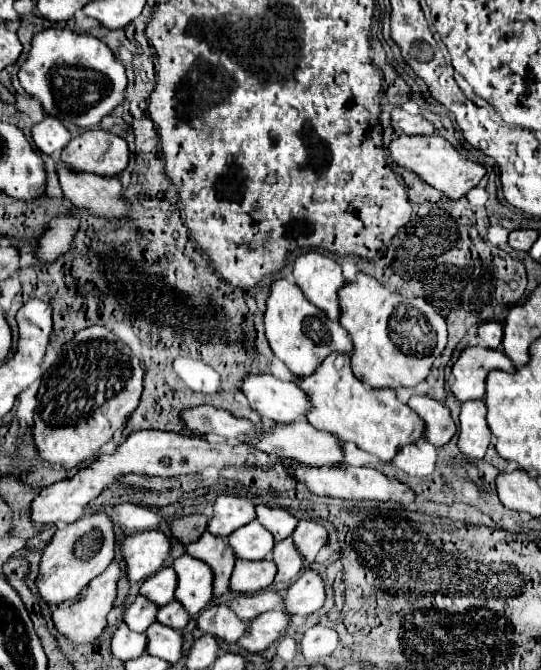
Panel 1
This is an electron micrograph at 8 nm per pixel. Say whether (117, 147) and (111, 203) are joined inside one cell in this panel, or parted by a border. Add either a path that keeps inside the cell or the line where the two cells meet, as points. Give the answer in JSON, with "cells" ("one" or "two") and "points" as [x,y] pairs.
{"cells":"two","points":[[58,159],[76,170],[85,170],[89,173],[117,177]]}

